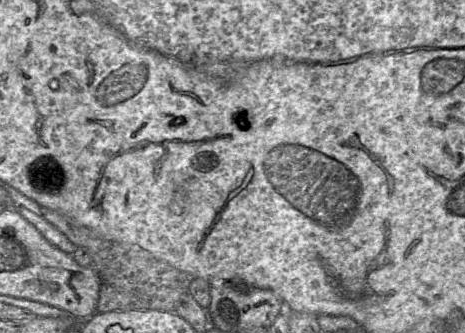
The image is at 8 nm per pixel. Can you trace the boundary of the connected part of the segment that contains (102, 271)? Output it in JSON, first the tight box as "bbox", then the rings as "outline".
{"bbox":[41,207,190,313],"outline":[[[41,207],[41,213],[46,221],[62,232],[75,246],[88,251],[91,267],[100,280],[96,307],[98,313],[131,310],[174,312],[181,297],[189,291],[190,276],[156,259],[139,246],[106,240],[55,210]]]}

